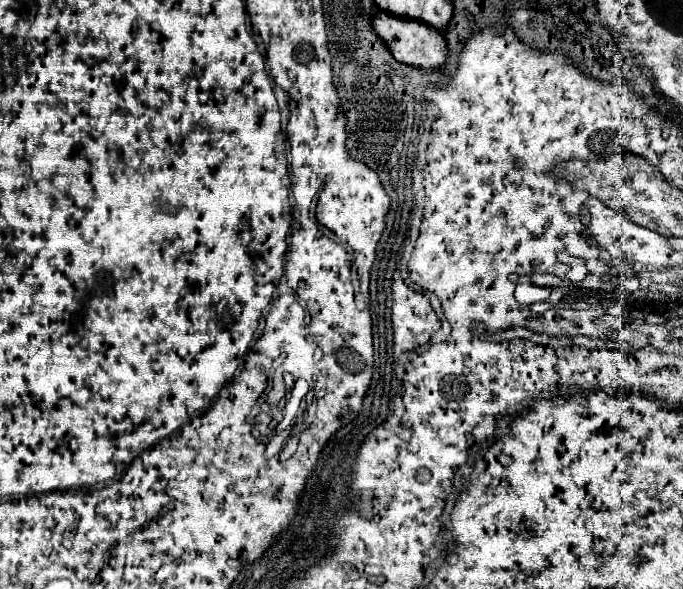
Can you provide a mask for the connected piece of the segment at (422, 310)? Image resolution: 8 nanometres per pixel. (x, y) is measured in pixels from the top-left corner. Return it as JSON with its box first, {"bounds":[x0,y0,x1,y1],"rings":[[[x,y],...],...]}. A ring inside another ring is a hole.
{"bounds":[392,274,440,356],"rings":[[[394,274],[392,278],[392,328],[394,328],[394,352],[400,356],[424,346],[440,320],[432,310],[430,298],[408,282]]]}

